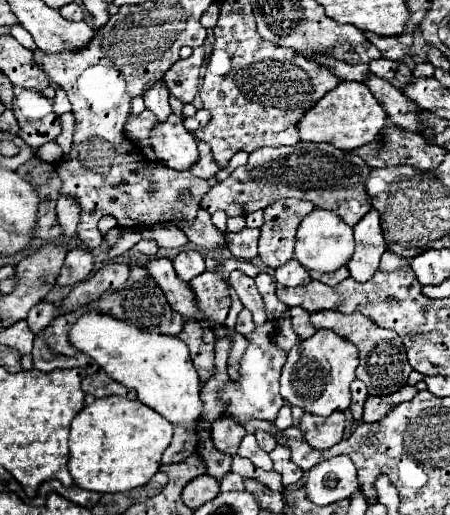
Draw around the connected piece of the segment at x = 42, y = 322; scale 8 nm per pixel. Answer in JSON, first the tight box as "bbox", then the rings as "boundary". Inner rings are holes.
{"bbox":[27,302,57,334],"boundary":[[[39,302],[37,306],[33,306],[33,308],[29,310],[27,324],[29,324],[31,332],[33,332],[33,334],[37,334],[39,330],[47,328],[55,316],[57,316],[57,314],[55,314],[55,304],[49,304],[49,302]]]}

